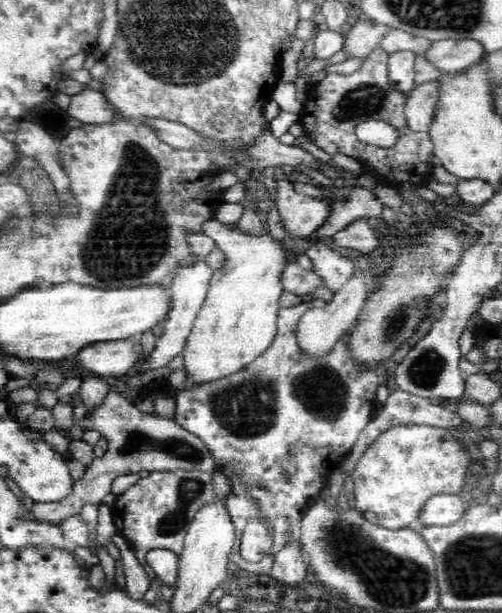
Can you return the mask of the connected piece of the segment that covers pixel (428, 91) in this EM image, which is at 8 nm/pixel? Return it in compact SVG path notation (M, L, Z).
M428 81L407 94L404 113L408 124L408 130L412 132L425 132L429 130L436 109L438 81Z

